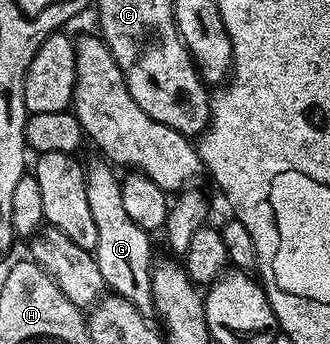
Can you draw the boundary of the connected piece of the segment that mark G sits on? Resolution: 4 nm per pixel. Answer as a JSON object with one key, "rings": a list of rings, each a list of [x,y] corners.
{"rings":[[[110,163],[87,164],[85,175],[87,178],[87,197],[89,198],[89,210],[93,214],[93,222],[97,222],[97,246],[94,250],[95,261],[97,266],[101,266],[101,278],[104,285],[114,295],[127,299],[140,312],[147,314],[154,309],[154,298],[151,293],[151,273],[153,267],[153,257],[151,258],[151,240],[148,229],[137,226],[133,218],[129,218],[125,206],[121,202],[121,190],[119,189],[121,180],[117,175],[116,169]]]}

